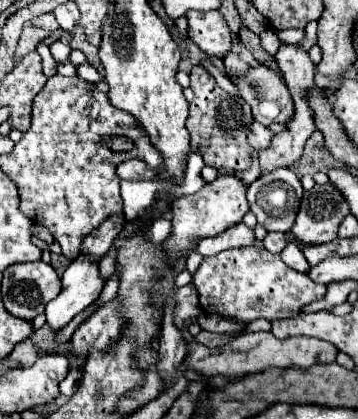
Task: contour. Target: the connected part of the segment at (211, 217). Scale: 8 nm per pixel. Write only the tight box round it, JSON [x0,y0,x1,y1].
[163,175,249,267]

